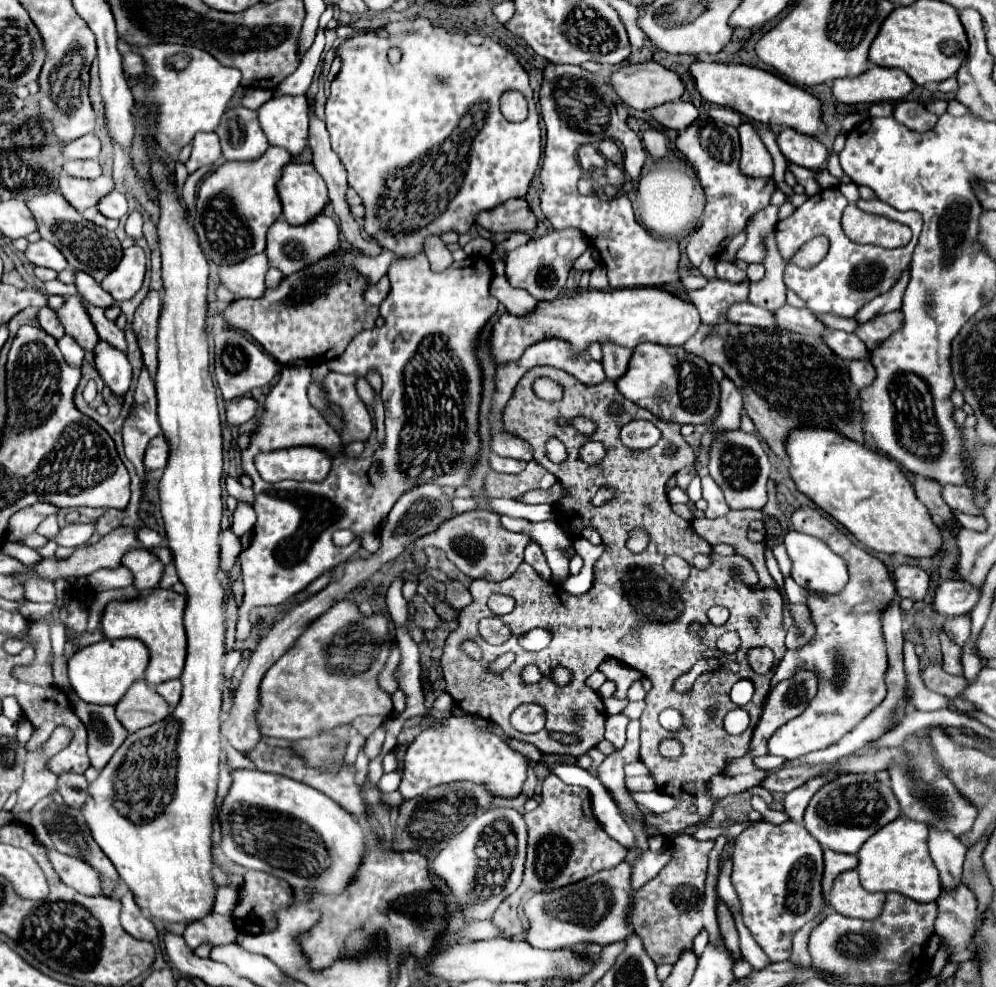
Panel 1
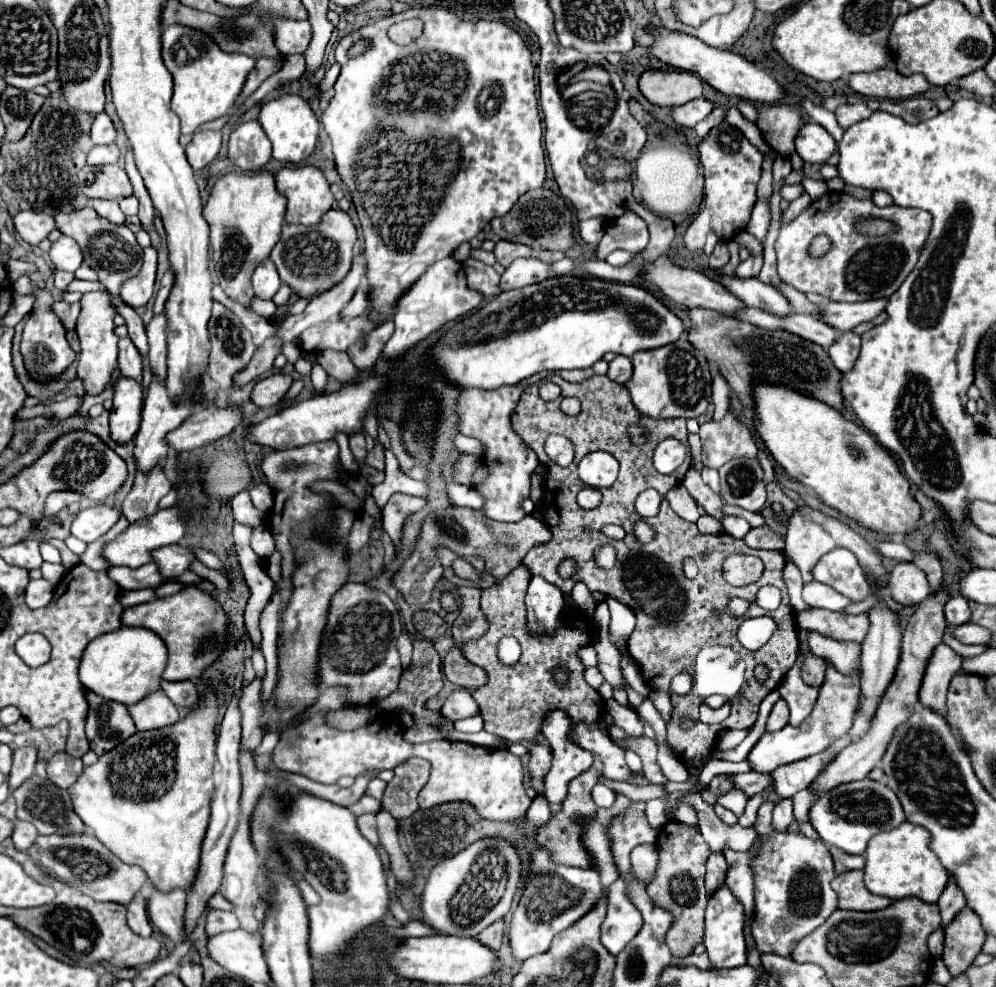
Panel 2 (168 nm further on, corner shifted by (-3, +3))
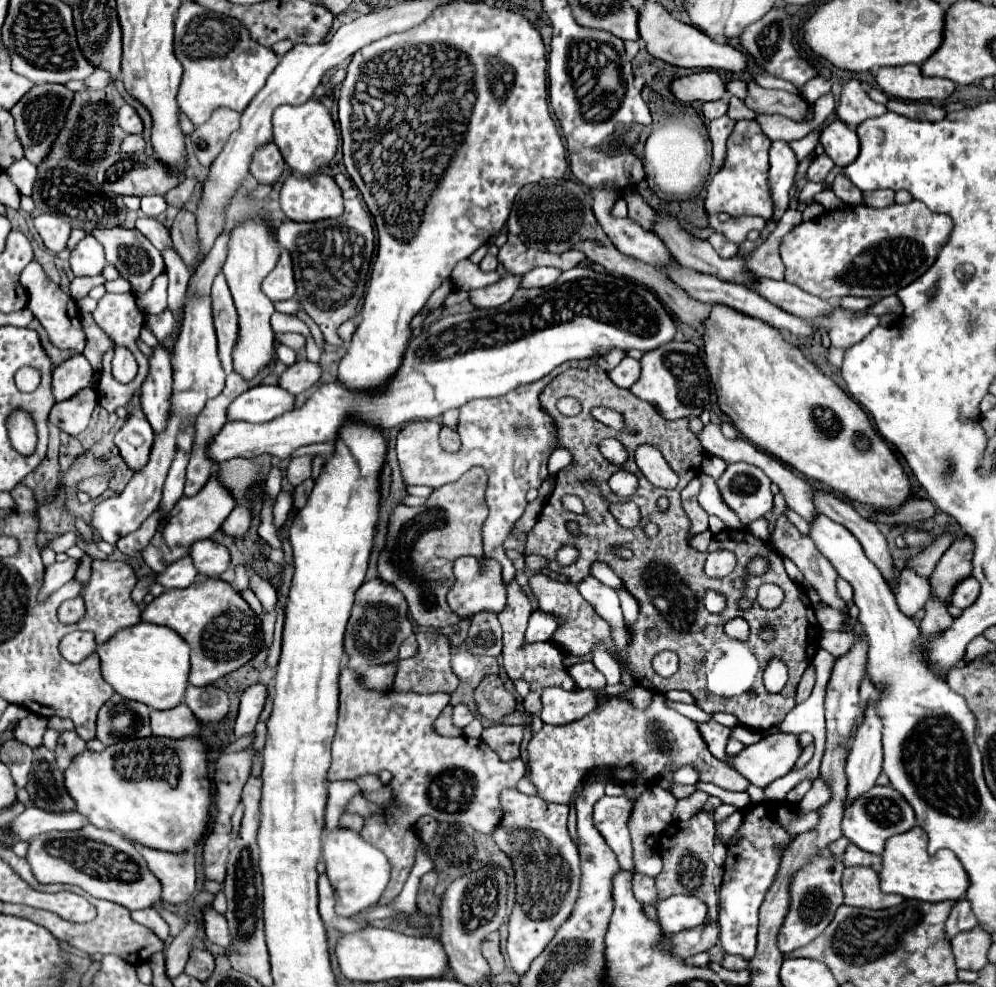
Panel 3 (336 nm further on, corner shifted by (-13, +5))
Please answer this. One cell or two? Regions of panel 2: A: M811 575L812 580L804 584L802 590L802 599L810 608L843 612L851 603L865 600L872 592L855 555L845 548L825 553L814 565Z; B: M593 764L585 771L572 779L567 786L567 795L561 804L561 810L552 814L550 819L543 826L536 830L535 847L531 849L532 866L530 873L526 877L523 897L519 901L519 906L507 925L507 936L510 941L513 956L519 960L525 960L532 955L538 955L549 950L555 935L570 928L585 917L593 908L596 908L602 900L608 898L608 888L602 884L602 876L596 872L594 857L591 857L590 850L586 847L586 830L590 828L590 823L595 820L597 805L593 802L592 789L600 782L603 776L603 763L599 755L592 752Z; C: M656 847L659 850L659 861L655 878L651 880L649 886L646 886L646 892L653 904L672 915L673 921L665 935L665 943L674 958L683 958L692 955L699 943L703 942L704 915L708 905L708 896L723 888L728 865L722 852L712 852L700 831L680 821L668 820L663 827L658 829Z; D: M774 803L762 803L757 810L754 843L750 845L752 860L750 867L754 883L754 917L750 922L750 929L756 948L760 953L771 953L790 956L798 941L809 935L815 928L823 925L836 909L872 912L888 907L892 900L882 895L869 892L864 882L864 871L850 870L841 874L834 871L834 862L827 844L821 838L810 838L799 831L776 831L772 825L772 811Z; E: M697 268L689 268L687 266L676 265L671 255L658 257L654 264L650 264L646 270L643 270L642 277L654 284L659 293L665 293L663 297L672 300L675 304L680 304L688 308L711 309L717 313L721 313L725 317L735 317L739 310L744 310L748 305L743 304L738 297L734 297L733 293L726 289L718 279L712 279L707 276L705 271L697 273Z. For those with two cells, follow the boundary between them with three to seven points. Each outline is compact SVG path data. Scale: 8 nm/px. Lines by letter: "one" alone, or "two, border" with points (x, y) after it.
A: two, border (812, 580), (819, 580), (829, 584), (853, 602)
B: two, border (535, 845), (543, 849), (549, 859), (555, 864), (589, 869), (594, 868)
C: two, border (712, 852), (706, 858), (705, 871), (702, 874), (702, 889), (707, 896)
D: two, border (836, 874), (830, 881), (830, 887), (836, 895), (838, 907)
E: one

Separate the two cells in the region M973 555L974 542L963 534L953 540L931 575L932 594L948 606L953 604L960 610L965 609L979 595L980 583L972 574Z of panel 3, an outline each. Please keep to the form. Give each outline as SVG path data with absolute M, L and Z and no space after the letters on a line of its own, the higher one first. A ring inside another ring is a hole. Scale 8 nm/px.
M963 534L953 540L953 544L942 555L931 575L932 594L948 606L953 586L972 574L973 555L974 542L971 537Z
M970 574L967 578L961 579L953 586L950 595L950 604L955 605L960 610L969 607L970 604L975 603L980 592L980 583L977 582L975 576Z

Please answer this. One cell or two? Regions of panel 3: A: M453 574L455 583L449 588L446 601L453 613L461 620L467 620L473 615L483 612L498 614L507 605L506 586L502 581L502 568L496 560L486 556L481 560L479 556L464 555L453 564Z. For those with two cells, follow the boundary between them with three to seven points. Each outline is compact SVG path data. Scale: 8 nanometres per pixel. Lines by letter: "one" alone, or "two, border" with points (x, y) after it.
A: one

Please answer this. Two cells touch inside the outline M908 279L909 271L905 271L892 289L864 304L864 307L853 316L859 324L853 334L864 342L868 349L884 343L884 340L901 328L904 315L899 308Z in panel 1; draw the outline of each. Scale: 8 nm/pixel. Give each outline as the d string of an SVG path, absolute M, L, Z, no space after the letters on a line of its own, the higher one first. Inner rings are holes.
M909 271L902 273L896 284L888 292L878 295L871 302L864 304L860 311L853 316L858 324L864 324L868 320L873 320L876 316L889 314L900 308L904 296L904 289L910 279Z
M901 310L890 312L876 316L873 320L868 320L864 324L860 324L853 334L866 344L868 349L872 349L878 344L884 343L889 336L896 333L896 330L901 328L904 320L904 315Z

